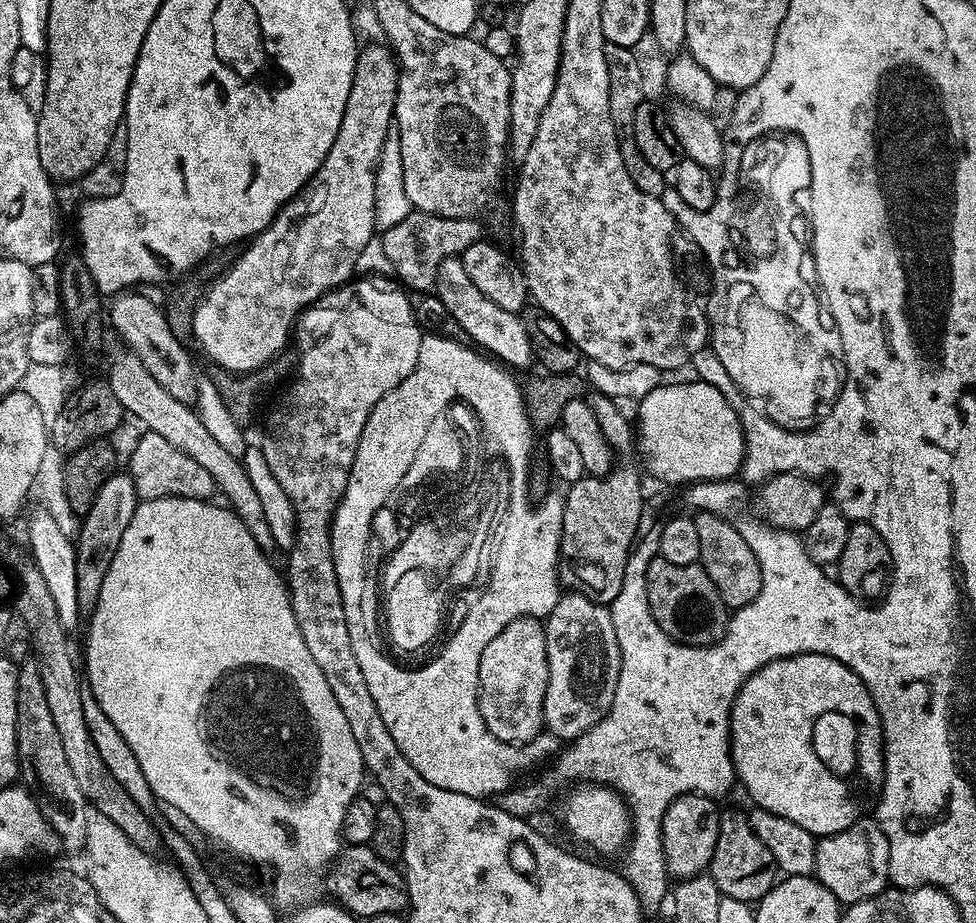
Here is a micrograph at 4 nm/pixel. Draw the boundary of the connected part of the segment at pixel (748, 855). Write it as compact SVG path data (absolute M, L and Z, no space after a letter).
M747 811L720 812L718 842L714 842L710 874L721 896L738 898L747 904L760 901L772 885L777 883L778 869L774 862L774 854L770 854L762 838L758 838L758 834L750 826Z

